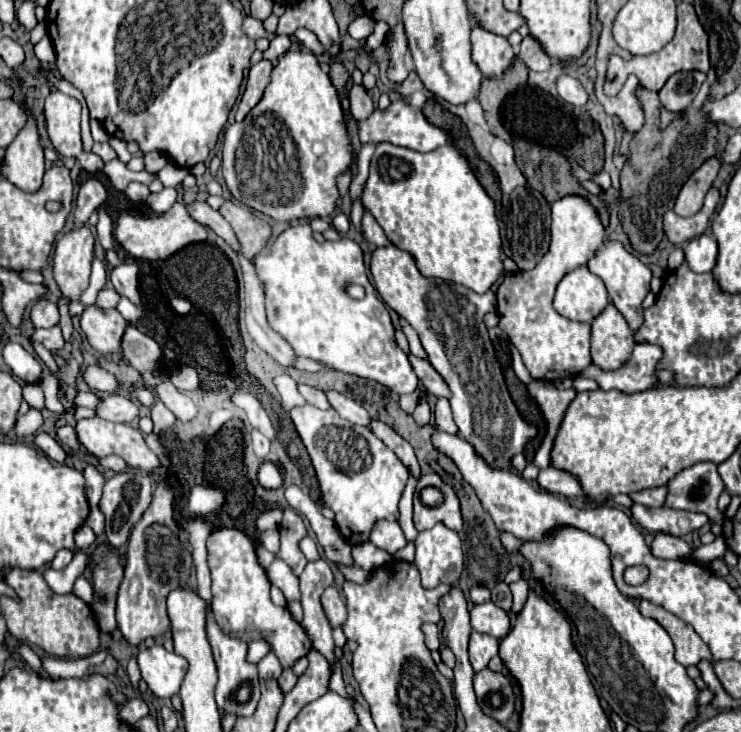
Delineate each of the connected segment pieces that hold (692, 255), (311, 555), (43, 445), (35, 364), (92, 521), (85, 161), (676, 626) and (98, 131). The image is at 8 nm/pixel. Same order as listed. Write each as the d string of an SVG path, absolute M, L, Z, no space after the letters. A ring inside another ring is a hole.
M701 234L685 246L685 260L693 272L711 272L717 262L717 240Z
M305 536L301 542L299 542L299 548L301 552L305 554L307 560L319 560L319 552L317 552L317 544L311 536Z
M37 432L37 436L35 436L35 446L37 448L41 448L49 458L53 458L53 460L65 460L65 452L63 452L63 448L57 444L57 440L55 438L51 438L49 434L45 434L45 432Z
M7 342L3 346L3 358L5 364L13 370L13 374L21 378L25 384L35 384L41 380L41 372L43 372L41 362L33 358L21 344Z
M97 504L95 508L91 508L91 514L89 514L87 524L93 528L93 532L95 532L95 534L103 534L105 518L103 518L103 514L101 514L101 510L99 510L99 504Z
M51 90L51 94L45 100L45 118L49 140L61 156L73 156L88 173L103 170L103 160L93 152L83 150L79 100L59 90Z
M647 600L641 602L639 610L643 616L657 620L667 630L667 634L671 636L671 640L675 644L675 658L679 664L691 666L691 664L699 664L701 660L709 658L707 644L697 636L697 632L689 624L685 624L683 620L679 620L665 608L655 606Z
M90 119L90 129L92 133L92 137L95 142L108 142L110 139L109 134L105 132L105 129L103 126L101 126L101 123L96 119Z

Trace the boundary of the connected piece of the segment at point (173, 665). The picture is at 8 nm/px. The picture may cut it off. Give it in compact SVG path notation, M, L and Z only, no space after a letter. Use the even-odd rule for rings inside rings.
M155 644L153 648L145 648L139 652L137 656L137 662L139 662L139 668L141 668L141 676L143 680L147 682L149 690L159 696L159 698L171 698L173 694L179 692L181 688L181 682L183 682L183 676L187 672L187 660L175 652L167 652L163 646Z

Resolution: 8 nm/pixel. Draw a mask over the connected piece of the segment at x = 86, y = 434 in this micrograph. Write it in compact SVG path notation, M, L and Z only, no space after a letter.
M95 416L77 422L77 436L79 442L97 458L117 454L131 468L141 468L149 474L161 464L159 458L147 448L141 430L129 424L107 422Z

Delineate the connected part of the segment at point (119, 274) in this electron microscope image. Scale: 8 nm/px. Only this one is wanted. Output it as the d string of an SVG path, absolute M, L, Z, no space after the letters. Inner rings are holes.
M125 262L123 266L113 268L111 282L113 282L113 288L121 296L127 296L135 304L141 302L141 294L139 294L139 268L137 268L135 262Z

